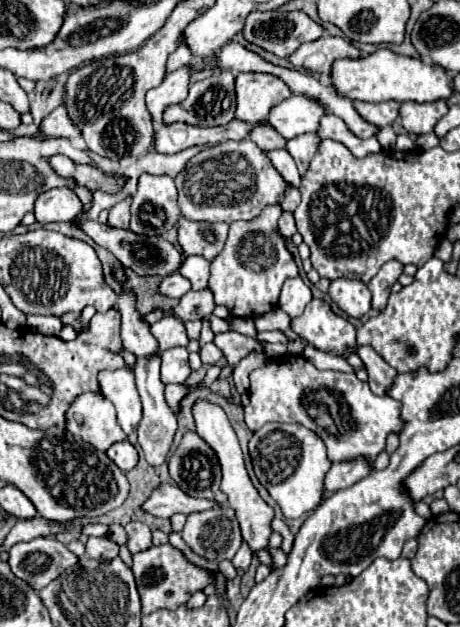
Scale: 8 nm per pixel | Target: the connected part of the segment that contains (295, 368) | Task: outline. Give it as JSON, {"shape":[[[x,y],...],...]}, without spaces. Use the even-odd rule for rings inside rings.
{"shape":[[[282,355],[268,359],[264,367],[250,373],[250,405],[246,411],[246,425],[250,431],[258,431],[264,423],[302,423],[312,429],[326,445],[328,459],[352,461],[352,457],[374,459],[386,449],[386,437],[400,433],[404,421],[400,421],[400,401],[384,395],[378,397],[370,391],[366,381],[360,381],[354,373],[320,371],[302,355]]]}

